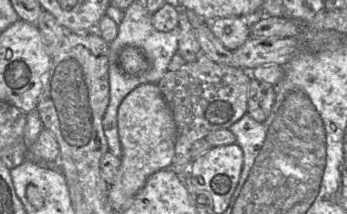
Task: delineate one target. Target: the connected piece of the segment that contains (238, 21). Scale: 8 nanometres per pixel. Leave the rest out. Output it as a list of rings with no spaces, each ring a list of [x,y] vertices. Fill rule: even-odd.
[[[221,17],[205,21],[209,23],[215,37],[231,51],[236,50],[250,37],[247,17]]]

